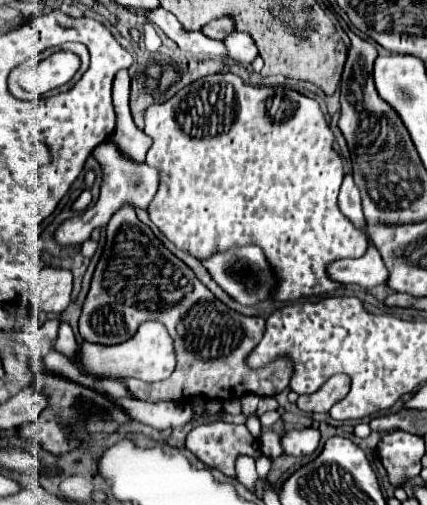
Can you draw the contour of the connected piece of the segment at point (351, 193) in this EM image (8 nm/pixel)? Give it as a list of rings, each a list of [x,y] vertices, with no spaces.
[[[347,174],[341,186],[341,194],[339,194],[339,208],[341,212],[353,220],[353,224],[357,228],[365,226],[365,218],[363,218],[363,210],[361,210],[361,196],[359,196],[359,188],[353,182],[353,176]]]

